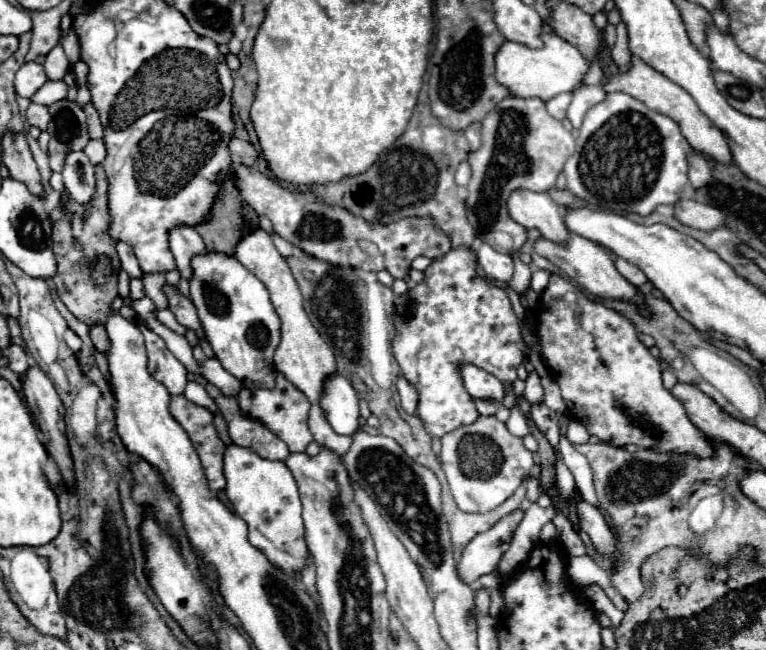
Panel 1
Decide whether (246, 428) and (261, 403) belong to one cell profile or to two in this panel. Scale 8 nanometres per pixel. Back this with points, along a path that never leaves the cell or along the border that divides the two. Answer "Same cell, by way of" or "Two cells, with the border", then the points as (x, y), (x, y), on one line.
Two cells, with the border (236, 396), (241, 411), (246, 416), (259, 420), (271, 433), (274, 433), (281, 441), (287, 444), (290, 452)

